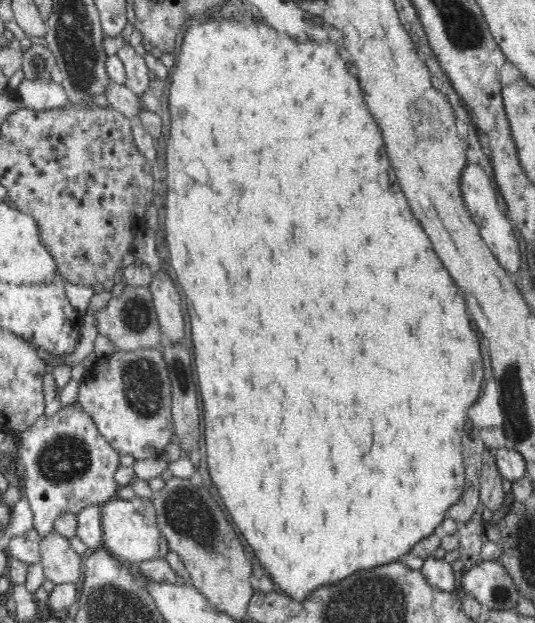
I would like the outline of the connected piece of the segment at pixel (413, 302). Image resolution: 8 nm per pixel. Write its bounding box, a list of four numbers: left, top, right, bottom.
[162,16,484,603]

